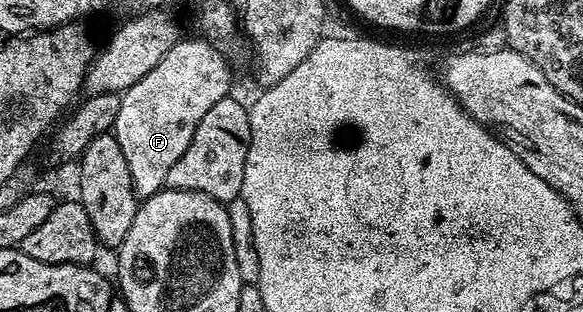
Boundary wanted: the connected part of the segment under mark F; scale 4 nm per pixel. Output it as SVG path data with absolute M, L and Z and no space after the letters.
M181 38L179 43L142 77L130 89L120 95L120 108L116 118L114 134L118 145L122 149L122 157L126 157L126 165L130 165L132 188L137 196L147 197L164 187L166 173L170 173L170 165L186 153L186 145L190 145L190 137L194 137L194 129L198 129L198 121L206 117L206 113L218 101L229 98L232 87L232 71L228 63L215 51L213 44L207 38L200 39Z

